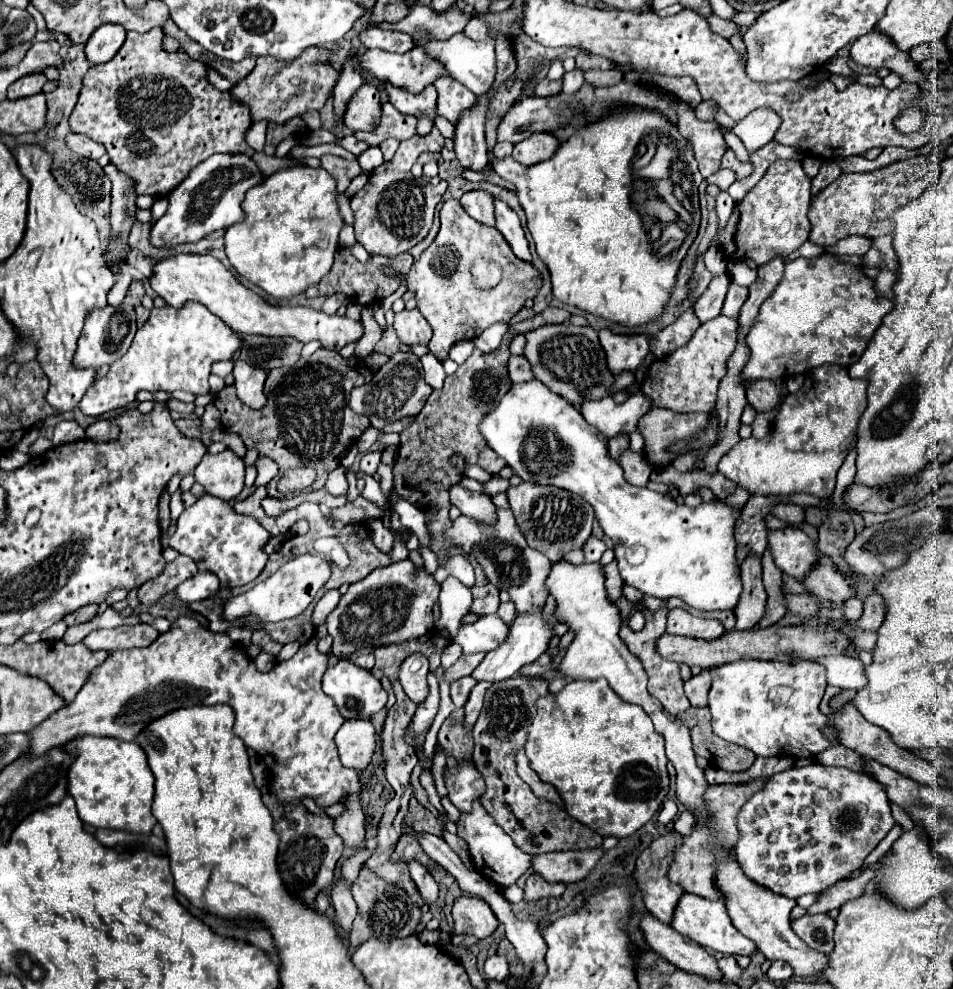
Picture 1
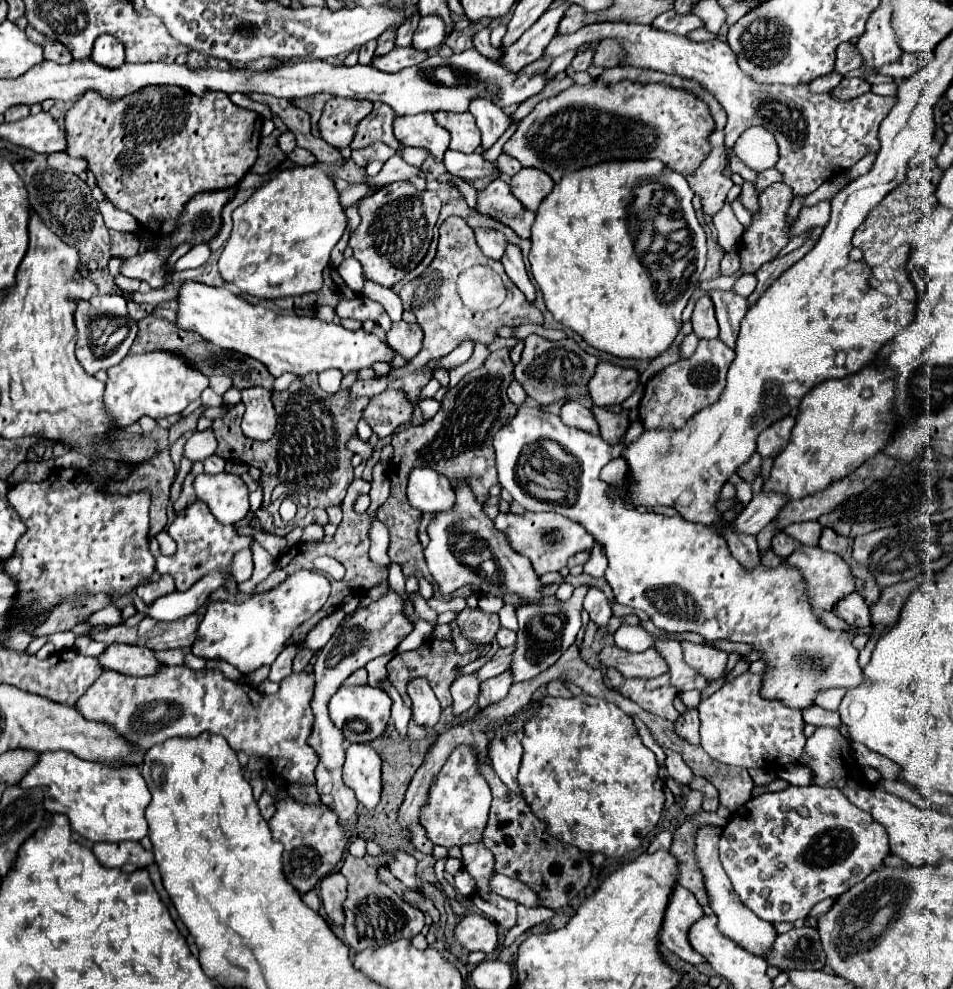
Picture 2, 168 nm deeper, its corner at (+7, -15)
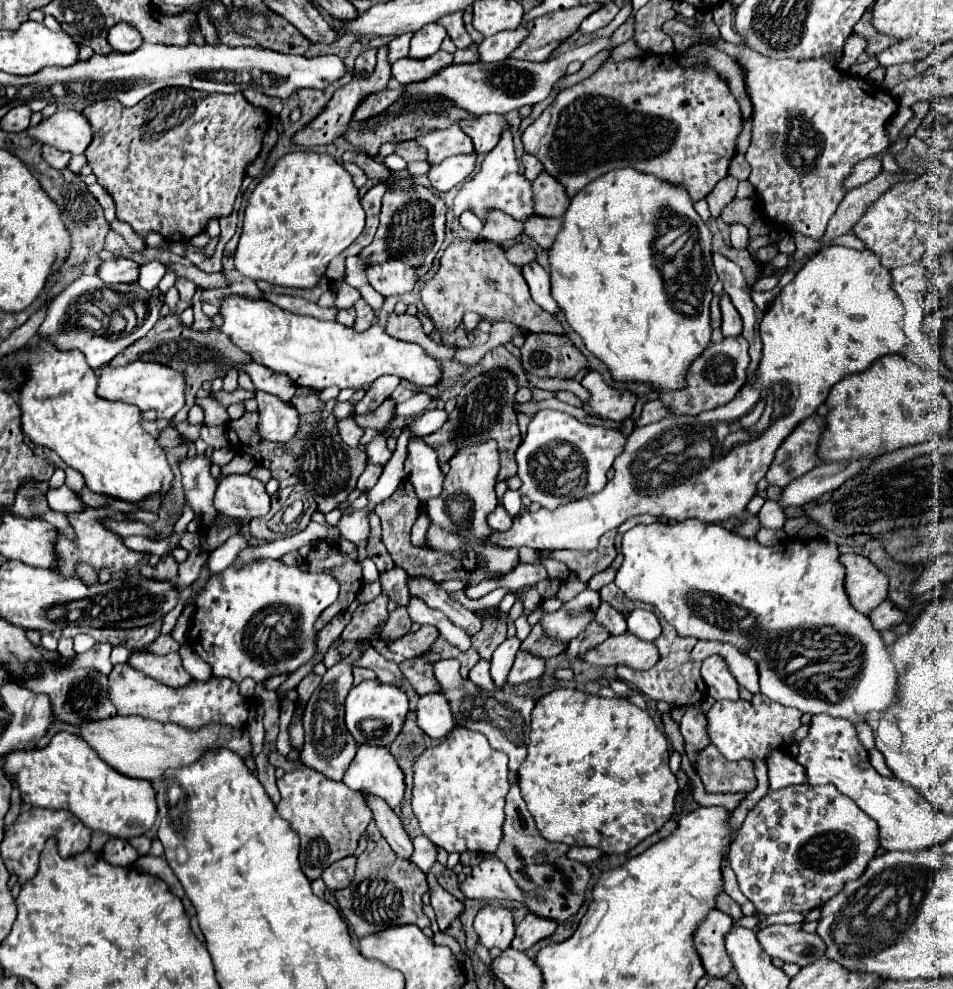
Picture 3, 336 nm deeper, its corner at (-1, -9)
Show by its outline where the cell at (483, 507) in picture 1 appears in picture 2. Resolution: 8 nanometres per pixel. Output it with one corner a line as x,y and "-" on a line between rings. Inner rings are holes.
419,467
409,475
407,499
421,513
441,513
453,509
455,493
447,477
439,475
433,469

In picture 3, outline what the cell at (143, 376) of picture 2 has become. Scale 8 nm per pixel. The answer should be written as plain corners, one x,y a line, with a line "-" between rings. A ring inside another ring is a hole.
133,361
125,367
101,367
99,389
101,397
105,399
121,399
127,403
137,405
141,411
155,409
159,419
173,419
175,413
185,405
185,377
183,373
153,361

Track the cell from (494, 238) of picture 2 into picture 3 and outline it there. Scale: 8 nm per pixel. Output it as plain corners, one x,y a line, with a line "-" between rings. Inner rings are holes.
515,243
505,249
505,257
509,259
509,263
515,263
521,267
521,265
527,265
527,261
535,259
535,251
527,243

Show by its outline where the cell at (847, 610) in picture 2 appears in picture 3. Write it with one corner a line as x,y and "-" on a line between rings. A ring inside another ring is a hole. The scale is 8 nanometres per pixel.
885,599
867,617
871,619
871,623
873,623
875,629
883,631
883,629
891,629
891,627
899,625
905,619
905,613
899,611
889,599

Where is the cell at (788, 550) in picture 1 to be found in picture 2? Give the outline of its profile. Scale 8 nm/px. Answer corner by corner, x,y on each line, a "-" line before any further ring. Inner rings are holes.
801,547
793,555
785,559
789,565
795,565
807,581
809,597
813,601
813,607
819,611
833,611
837,601
841,601
843,595
851,595
855,591
855,575
851,573
851,567
835,553
827,553
819,547

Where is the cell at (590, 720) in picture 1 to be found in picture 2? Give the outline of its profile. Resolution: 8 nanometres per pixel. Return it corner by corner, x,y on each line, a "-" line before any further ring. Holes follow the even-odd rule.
587,693
571,699
545,697
539,709
525,721
521,743
525,751
517,775
519,789
533,815
547,825
549,835
555,839
575,845
585,853
623,857
637,849
643,837
655,829
665,803
655,753
641,743
633,719
617,705

